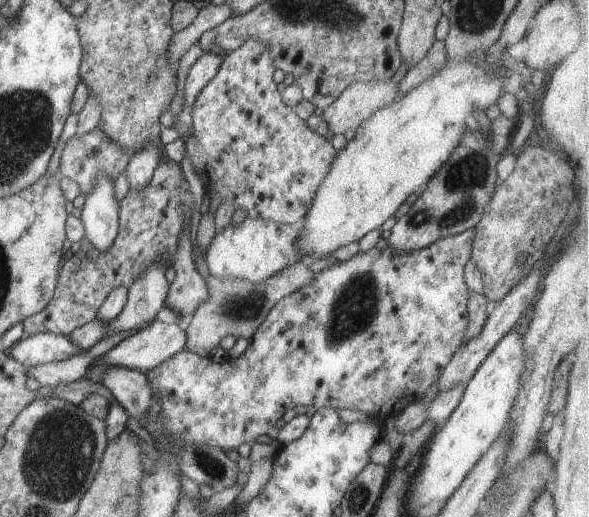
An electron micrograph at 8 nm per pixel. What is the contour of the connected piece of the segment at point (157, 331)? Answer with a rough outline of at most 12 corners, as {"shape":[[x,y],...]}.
{"shape":[[155,321],[89,366],[100,384],[108,366],[150,372],[184,349],[184,325]]}

